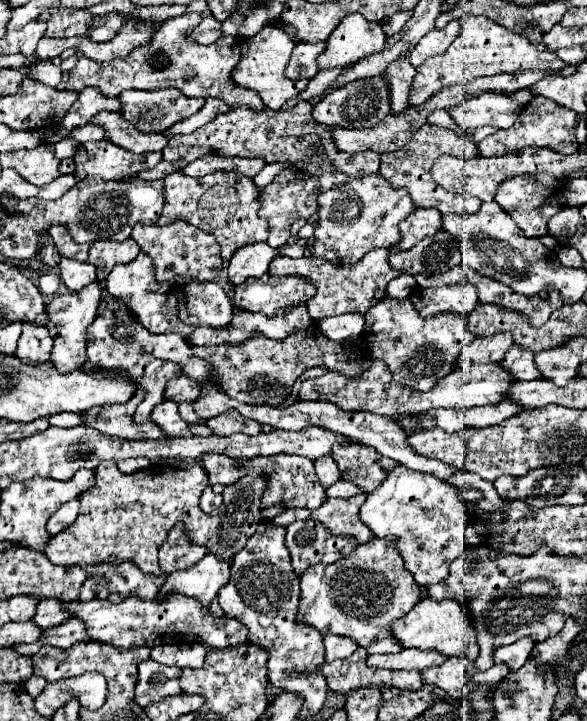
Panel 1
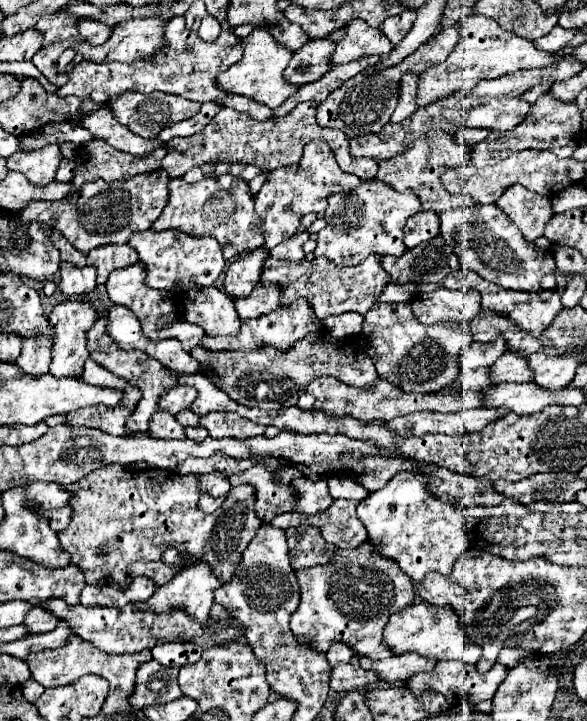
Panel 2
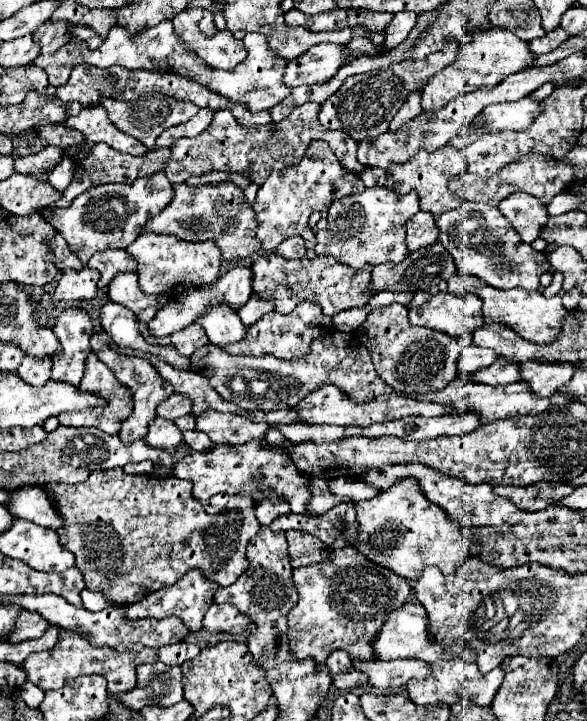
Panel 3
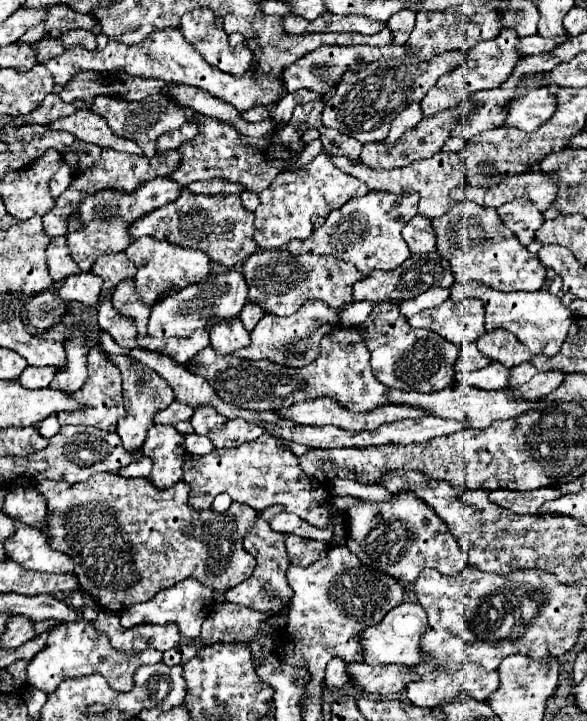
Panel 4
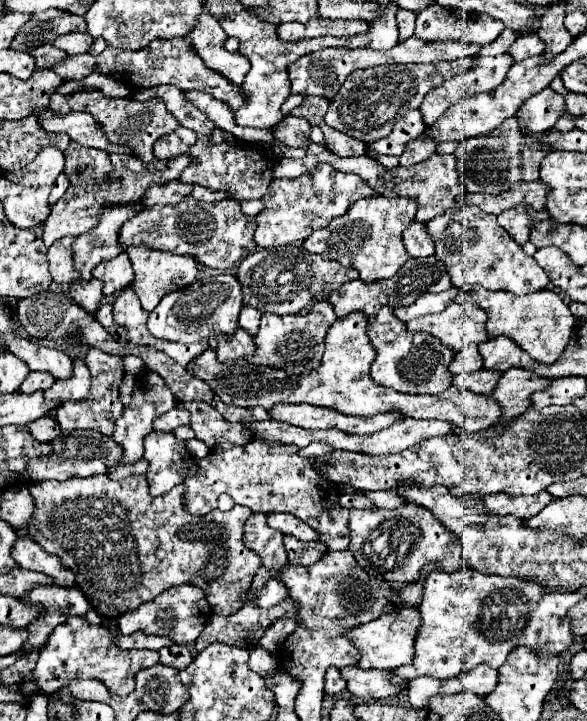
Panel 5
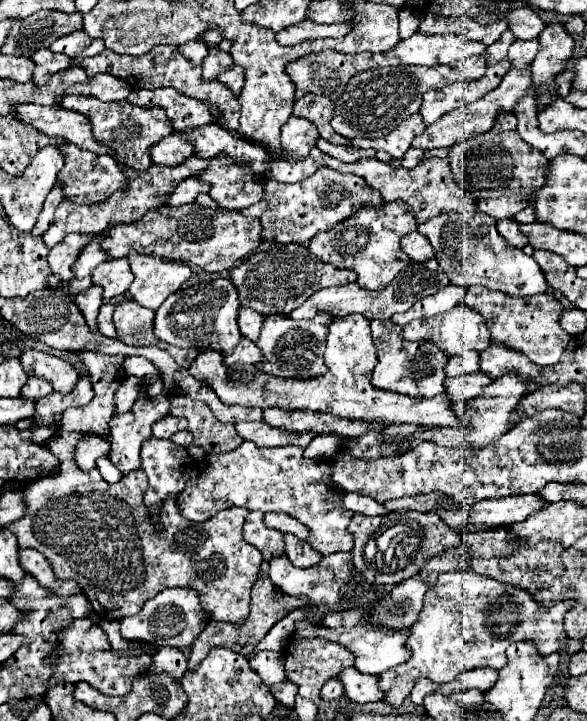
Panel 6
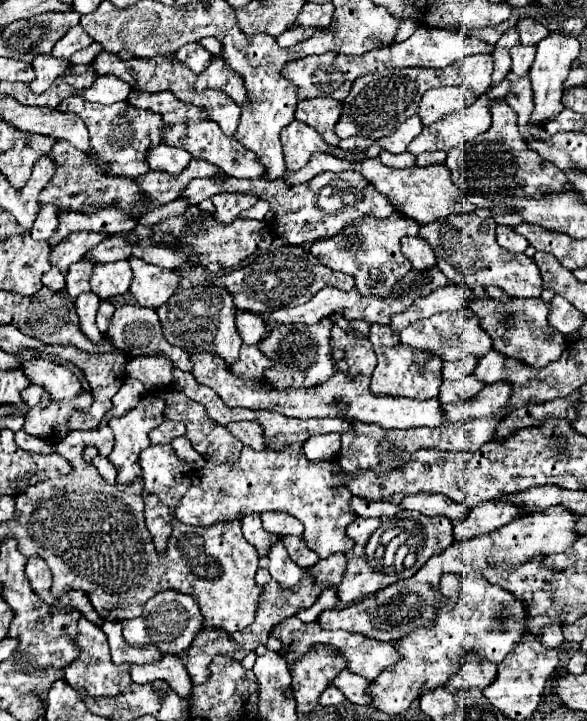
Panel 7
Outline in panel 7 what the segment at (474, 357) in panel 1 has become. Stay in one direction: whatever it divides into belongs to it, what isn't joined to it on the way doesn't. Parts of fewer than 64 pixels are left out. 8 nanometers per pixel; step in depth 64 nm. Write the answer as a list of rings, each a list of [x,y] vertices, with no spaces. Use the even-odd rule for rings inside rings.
[[[468,356],[468,360],[456,360],[456,362],[444,362],[442,364],[442,378],[444,380],[460,380],[464,376],[470,376],[476,368],[478,360],[472,360],[472,356]]]

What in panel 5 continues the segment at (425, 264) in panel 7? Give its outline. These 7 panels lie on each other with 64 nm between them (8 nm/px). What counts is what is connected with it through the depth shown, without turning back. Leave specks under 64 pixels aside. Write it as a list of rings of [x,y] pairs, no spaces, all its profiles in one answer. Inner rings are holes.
[[[414,222],[408,230],[402,234],[404,238],[404,248],[412,258],[422,258],[422,256],[432,256],[434,254],[434,242],[428,236],[424,224]]]

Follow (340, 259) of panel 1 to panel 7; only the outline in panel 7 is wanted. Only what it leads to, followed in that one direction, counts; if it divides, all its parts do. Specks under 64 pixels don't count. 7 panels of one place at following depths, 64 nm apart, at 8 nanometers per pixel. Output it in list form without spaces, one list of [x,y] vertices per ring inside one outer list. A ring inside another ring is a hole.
[[[400,212],[396,216],[388,216],[388,220],[372,220],[364,218],[358,224],[352,224],[342,230],[342,234],[334,238],[324,238],[314,242],[310,252],[328,268],[340,270],[356,278],[356,290],[362,296],[390,296],[392,286],[400,282],[408,272],[410,264],[400,252],[402,236],[416,236],[420,224],[412,218],[404,218]]]

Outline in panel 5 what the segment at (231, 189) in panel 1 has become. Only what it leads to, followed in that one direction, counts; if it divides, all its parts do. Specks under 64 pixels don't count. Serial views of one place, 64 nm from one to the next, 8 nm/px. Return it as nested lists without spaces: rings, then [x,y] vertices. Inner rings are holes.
[[[186,196],[176,206],[150,206],[120,226],[120,246],[148,246],[154,250],[168,250],[172,254],[188,254],[206,268],[230,270],[244,256],[256,252],[254,218],[240,212],[234,200],[208,204]]]

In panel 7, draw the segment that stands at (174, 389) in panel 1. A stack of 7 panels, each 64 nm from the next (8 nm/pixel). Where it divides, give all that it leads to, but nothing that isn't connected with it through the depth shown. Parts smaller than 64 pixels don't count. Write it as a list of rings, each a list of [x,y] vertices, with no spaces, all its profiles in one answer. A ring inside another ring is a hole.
[[[164,420],[158,428],[150,432],[150,440],[152,444],[170,444],[176,436],[182,436],[182,434],[184,434],[184,426],[180,422]]]

